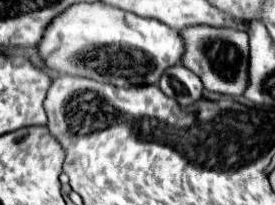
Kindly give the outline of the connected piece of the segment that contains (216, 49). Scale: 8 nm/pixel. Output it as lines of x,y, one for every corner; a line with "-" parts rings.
193,27
183,29
185,61
183,65
193,71
205,85
207,91
223,95
243,95
249,87
249,37
247,33
233,29
209,29

